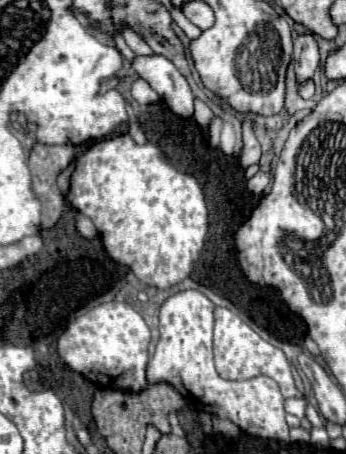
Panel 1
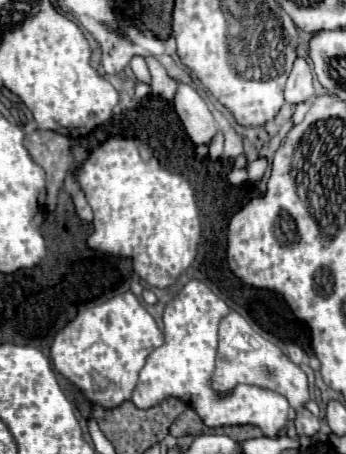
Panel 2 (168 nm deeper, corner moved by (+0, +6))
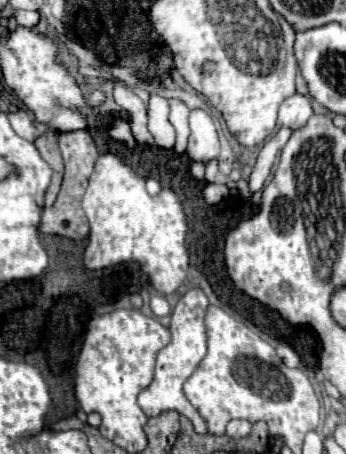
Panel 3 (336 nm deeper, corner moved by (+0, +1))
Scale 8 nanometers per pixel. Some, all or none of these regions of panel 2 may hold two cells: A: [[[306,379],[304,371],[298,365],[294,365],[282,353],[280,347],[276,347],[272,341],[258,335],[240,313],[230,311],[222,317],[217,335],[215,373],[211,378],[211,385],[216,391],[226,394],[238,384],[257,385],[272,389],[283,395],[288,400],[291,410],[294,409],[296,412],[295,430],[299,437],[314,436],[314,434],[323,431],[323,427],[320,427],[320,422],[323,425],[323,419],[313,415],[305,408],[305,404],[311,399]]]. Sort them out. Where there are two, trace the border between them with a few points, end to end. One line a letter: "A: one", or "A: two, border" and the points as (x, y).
A: one

